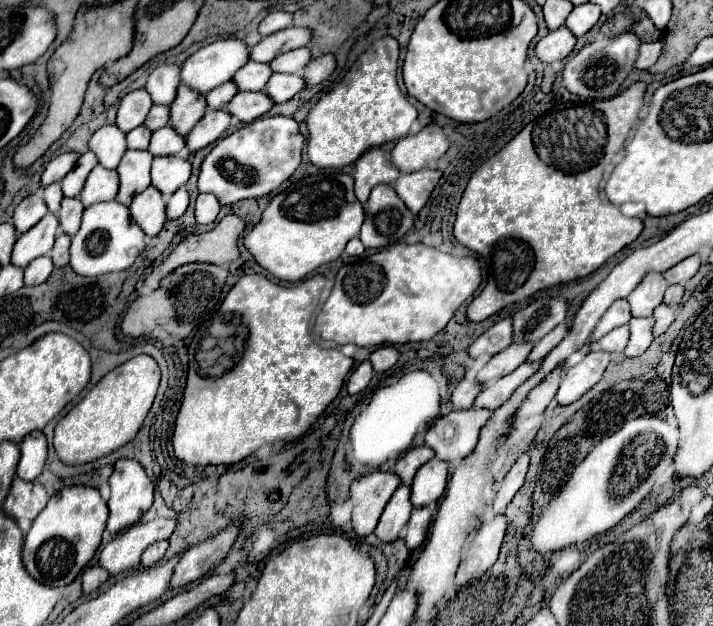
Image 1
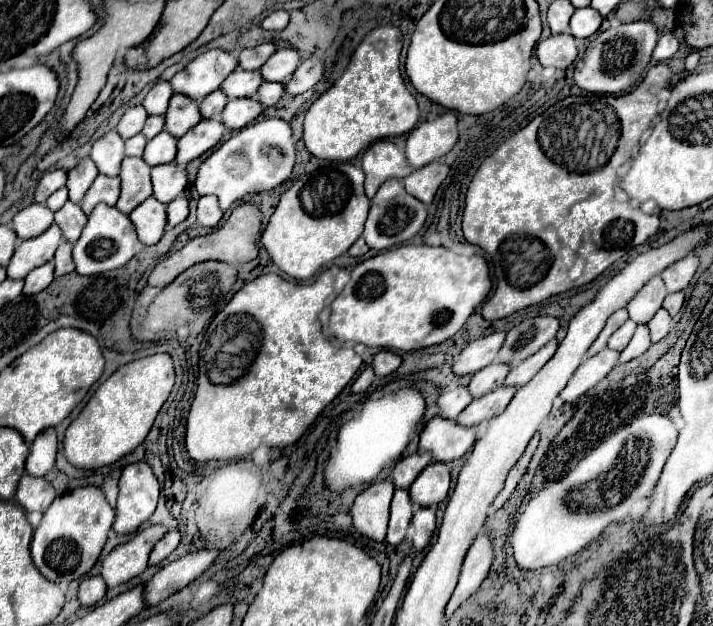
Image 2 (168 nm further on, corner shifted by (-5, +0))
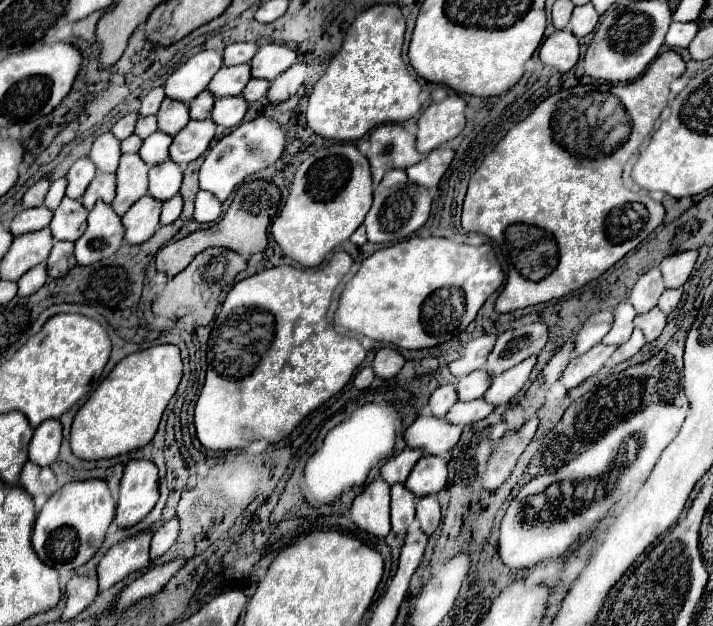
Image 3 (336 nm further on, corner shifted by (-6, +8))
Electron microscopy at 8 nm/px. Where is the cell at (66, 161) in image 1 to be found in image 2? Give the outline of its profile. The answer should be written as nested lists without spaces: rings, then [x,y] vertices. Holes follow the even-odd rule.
[[[63,168],[47,172],[41,178],[41,182],[39,182],[37,190],[35,190],[35,202],[45,202],[55,190],[59,190],[61,186],[65,186],[65,182],[67,182],[67,172]]]

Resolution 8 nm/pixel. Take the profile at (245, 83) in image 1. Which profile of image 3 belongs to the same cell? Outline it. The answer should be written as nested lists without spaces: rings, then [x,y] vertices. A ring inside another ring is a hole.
[[[240,64],[240,66],[230,66],[230,68],[220,68],[212,82],[208,84],[208,90],[214,94],[214,98],[222,96],[238,96],[244,86],[250,80],[250,66]]]

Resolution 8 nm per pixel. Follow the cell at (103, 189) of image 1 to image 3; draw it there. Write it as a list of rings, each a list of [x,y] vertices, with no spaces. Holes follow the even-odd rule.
[[[98,172],[96,178],[90,182],[88,190],[84,192],[82,204],[84,204],[86,210],[92,210],[96,200],[102,200],[102,202],[110,204],[114,200],[114,194],[116,194],[116,176]]]

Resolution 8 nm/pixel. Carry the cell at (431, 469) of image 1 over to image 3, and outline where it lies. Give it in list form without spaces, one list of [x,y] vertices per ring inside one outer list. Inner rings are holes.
[[[424,454],[414,470],[410,472],[410,478],[406,480],[406,488],[414,496],[428,496],[434,492],[440,492],[446,486],[446,462],[440,456],[428,456]]]

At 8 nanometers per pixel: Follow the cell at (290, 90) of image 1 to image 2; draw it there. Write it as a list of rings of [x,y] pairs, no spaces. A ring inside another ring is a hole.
[[[263,82],[259,86],[257,98],[263,106],[273,106],[285,96],[285,84],[283,82]]]

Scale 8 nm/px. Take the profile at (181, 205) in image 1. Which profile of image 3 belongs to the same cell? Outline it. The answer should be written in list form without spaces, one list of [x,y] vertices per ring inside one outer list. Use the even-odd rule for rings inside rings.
[[[176,194],[174,198],[166,200],[162,204],[162,214],[160,214],[160,226],[166,226],[166,224],[172,224],[182,212],[182,198],[180,194]]]

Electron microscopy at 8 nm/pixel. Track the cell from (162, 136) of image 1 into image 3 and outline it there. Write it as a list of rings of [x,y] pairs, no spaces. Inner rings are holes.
[[[154,132],[150,134],[144,142],[142,142],[142,148],[138,150],[138,156],[142,156],[142,160],[148,164],[148,166],[154,166],[154,164],[160,164],[168,158],[168,148],[172,144],[172,136],[168,134],[162,134],[162,132]]]

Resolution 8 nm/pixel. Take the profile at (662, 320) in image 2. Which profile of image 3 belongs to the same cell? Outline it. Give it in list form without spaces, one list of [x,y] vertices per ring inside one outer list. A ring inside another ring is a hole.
[[[652,308],[650,312],[636,316],[634,324],[636,324],[636,328],[640,328],[644,332],[646,342],[652,342],[662,334],[662,330],[666,326],[666,314],[660,308]]]

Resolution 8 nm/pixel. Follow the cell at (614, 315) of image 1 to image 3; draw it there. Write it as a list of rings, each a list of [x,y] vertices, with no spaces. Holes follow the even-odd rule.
[[[596,312],[592,314],[578,330],[574,336],[574,354],[580,356],[584,352],[588,352],[592,346],[596,346],[598,342],[602,342],[602,338],[610,332],[612,326],[612,312]]]

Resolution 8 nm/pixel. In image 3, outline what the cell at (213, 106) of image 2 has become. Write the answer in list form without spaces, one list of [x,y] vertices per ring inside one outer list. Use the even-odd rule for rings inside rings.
[[[204,90],[202,94],[198,94],[198,96],[188,104],[190,120],[206,120],[206,118],[210,118],[212,106],[214,106],[214,96],[212,96],[208,90]]]

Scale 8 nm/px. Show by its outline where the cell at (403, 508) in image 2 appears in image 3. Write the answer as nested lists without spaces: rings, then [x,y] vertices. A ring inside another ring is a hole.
[[[404,484],[392,486],[390,514],[392,514],[392,532],[398,536],[406,534],[408,526],[414,520],[414,494]]]

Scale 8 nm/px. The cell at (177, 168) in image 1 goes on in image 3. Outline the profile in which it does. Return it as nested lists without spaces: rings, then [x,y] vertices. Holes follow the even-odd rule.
[[[172,160],[156,164],[148,172],[148,194],[160,202],[178,194],[182,184],[182,170]]]

